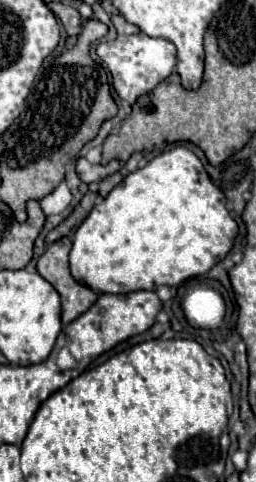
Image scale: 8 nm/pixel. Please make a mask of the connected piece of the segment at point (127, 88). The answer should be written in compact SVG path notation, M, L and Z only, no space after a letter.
M143 32L133 36L117 36L115 40L105 40L97 46L97 56L109 66L115 94L135 104L135 100L147 92L151 92L159 82L163 82L175 70L175 46L163 38L151 38Z

